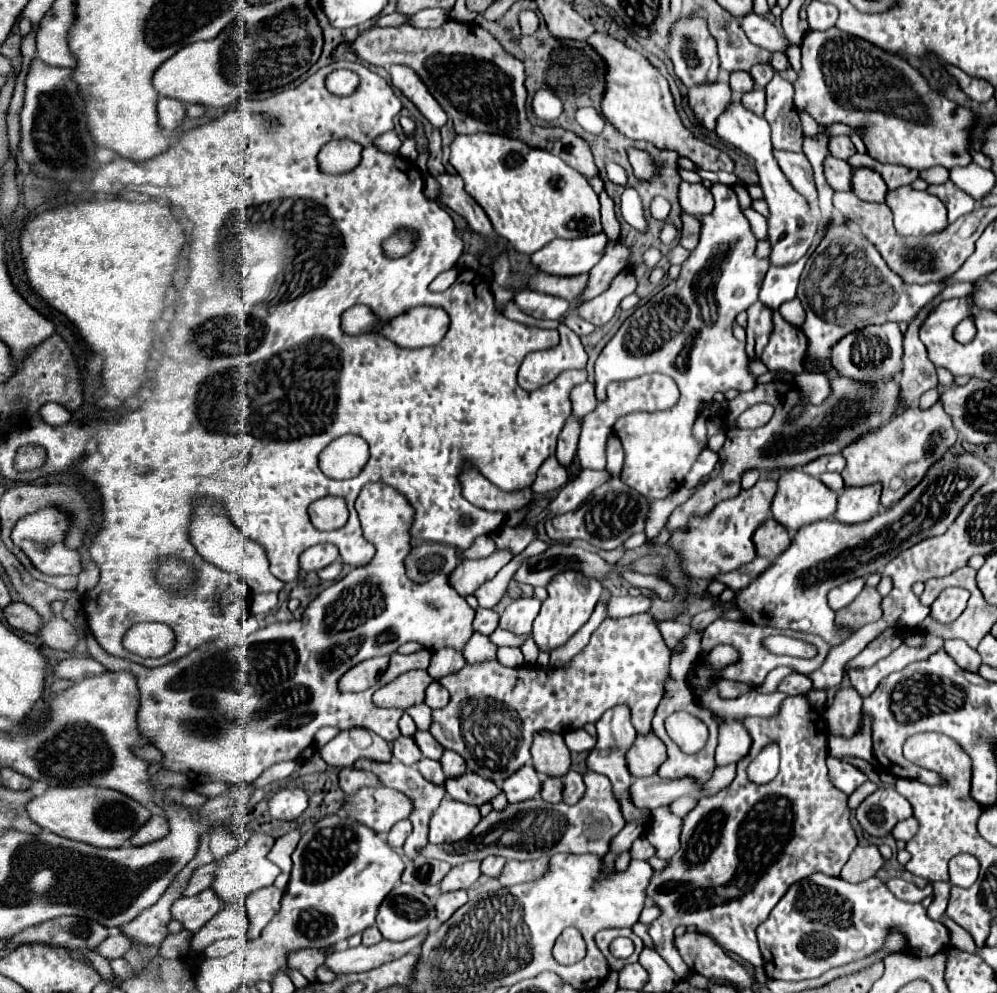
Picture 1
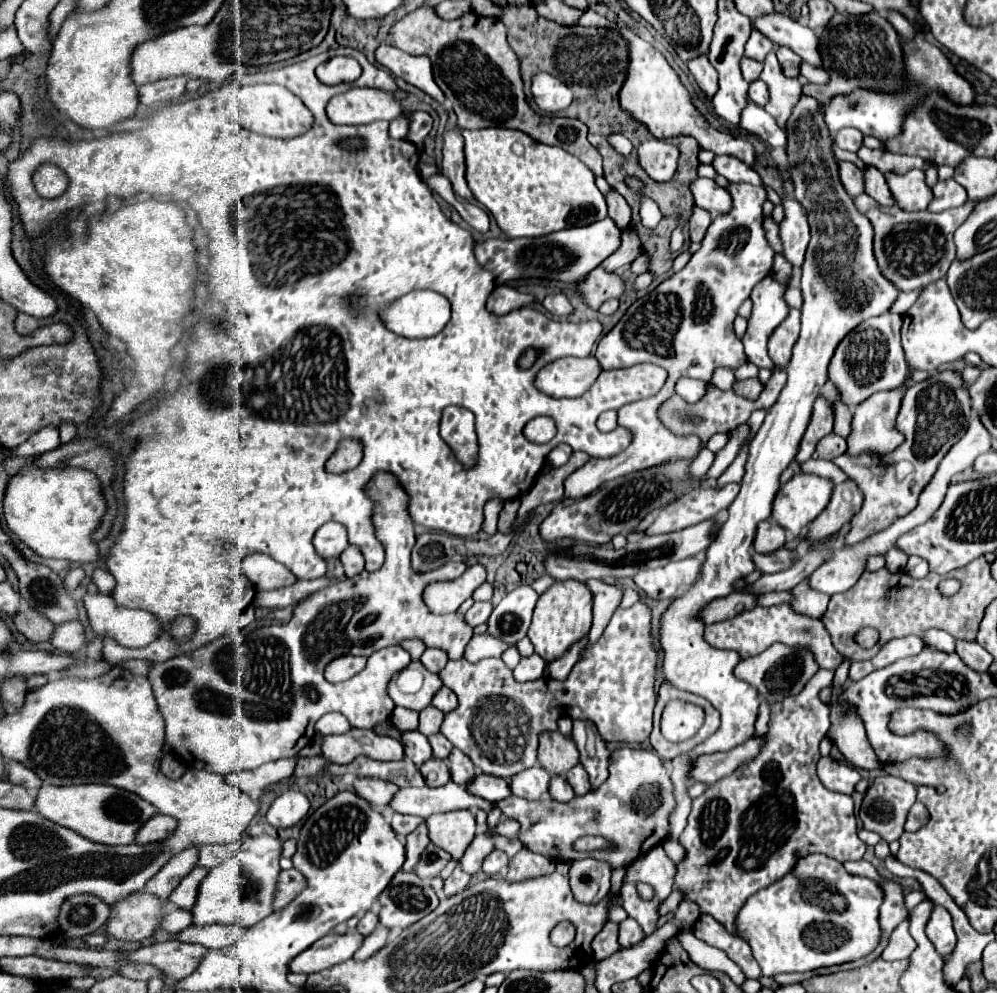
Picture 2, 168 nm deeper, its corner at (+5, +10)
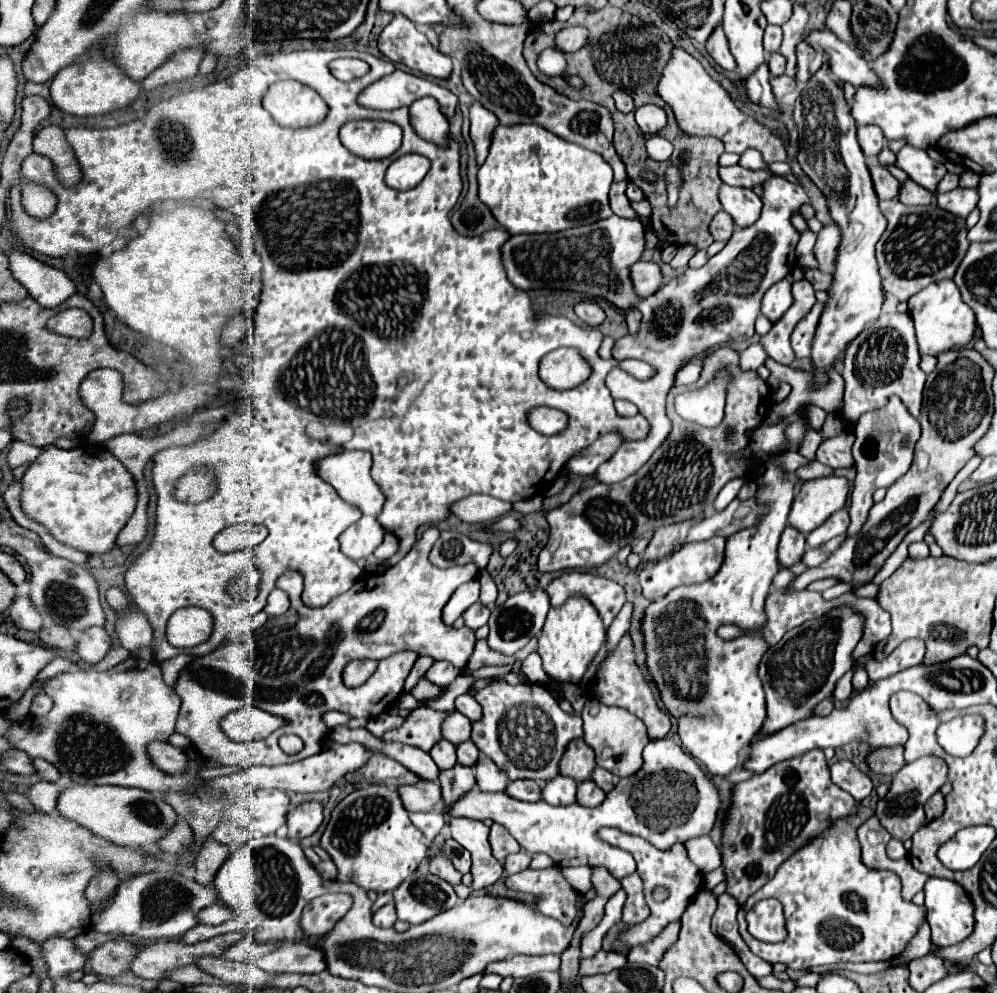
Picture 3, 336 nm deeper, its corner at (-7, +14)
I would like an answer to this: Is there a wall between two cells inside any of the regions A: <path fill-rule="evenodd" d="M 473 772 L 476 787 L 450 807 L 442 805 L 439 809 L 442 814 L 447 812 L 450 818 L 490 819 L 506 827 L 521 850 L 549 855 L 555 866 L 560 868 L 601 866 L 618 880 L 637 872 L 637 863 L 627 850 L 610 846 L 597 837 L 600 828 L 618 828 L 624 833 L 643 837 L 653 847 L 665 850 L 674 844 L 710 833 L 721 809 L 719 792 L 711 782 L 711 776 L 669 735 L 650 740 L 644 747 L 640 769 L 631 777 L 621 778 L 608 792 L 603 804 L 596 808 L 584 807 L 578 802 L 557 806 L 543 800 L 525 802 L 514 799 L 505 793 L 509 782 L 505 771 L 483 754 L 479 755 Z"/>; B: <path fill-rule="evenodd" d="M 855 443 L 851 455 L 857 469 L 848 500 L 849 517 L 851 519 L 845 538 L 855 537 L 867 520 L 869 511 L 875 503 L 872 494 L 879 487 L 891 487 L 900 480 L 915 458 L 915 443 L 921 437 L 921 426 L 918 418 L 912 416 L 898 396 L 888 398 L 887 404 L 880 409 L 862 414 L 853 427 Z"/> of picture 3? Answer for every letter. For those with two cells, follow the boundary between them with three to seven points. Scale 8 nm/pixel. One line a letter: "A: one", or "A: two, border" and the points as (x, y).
A: two, border (476, 788), (481, 791), (504, 792)
B: one

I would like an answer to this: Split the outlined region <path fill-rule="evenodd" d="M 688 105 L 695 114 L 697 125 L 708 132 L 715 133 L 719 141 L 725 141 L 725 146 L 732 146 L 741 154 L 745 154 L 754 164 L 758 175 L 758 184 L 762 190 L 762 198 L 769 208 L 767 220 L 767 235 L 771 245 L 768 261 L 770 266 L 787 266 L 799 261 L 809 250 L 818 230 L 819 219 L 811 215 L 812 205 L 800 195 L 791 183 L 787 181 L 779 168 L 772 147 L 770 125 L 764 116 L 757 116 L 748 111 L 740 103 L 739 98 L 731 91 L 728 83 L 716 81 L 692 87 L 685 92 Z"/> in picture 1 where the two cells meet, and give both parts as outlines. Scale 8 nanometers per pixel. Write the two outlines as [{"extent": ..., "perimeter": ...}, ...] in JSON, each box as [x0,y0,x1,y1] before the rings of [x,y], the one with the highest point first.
[{"extent":[685,81,736,133],"perimeter":[[[721,81],[692,87],[685,94],[688,105],[695,114],[697,125],[713,133],[718,117],[727,111],[736,99],[730,85]]]},{"extent":[714,98,819,266],"perimeter":[[[739,98],[733,100],[733,104],[717,119],[714,133],[719,141],[725,141],[725,146],[732,146],[741,154],[745,154],[754,164],[754,170],[758,175],[758,184],[762,190],[762,198],[769,208],[767,220],[767,235],[771,245],[771,253],[768,261],[770,266],[787,266],[799,261],[809,250],[815,234],[818,230],[819,219],[811,215],[812,205],[800,195],[791,183],[787,181],[783,171],[779,168],[772,147],[770,125],[764,116],[757,116],[748,111],[740,103]]]}]

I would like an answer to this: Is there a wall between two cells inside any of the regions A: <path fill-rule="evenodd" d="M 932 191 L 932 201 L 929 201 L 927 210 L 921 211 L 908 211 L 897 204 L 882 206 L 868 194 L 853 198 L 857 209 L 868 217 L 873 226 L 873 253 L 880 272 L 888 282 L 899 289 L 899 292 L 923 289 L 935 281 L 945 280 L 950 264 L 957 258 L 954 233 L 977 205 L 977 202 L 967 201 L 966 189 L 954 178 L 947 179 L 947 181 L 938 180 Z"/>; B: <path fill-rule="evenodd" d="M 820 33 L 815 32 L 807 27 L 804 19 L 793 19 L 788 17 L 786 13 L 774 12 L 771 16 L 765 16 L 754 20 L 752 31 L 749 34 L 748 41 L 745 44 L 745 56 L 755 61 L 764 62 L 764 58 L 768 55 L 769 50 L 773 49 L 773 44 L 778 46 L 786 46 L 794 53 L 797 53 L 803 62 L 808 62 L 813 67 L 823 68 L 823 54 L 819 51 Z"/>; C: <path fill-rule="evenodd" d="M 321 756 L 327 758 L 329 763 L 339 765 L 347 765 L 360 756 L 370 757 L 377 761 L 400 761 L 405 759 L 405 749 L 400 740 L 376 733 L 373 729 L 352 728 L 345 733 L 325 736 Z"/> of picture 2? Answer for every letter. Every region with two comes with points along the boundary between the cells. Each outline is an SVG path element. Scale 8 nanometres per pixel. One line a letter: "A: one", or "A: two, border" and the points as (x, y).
A: two, border (967, 202), (960, 206), (937, 212), (926, 210)
B: two, border (753, 26), (763, 34), (773, 43)
C: one

